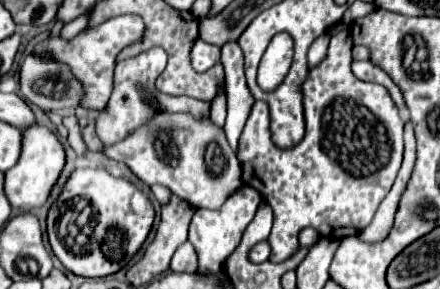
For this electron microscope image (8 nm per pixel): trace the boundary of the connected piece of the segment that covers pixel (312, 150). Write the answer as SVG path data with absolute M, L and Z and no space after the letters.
M349 28L331 34L329 54L321 66L309 70L309 78L303 86L303 110L305 110L305 138L293 150L277 150L269 138L269 108L257 100L245 122L239 142L239 162L243 168L243 182L253 186L263 200L273 208L275 222L269 234L271 262L285 262L299 250L299 232L307 226L321 232L325 238L341 240L347 236L359 236L365 230L383 198L389 194L403 160L403 120L389 92L381 84L357 80L351 72L351 48L353 38Z

